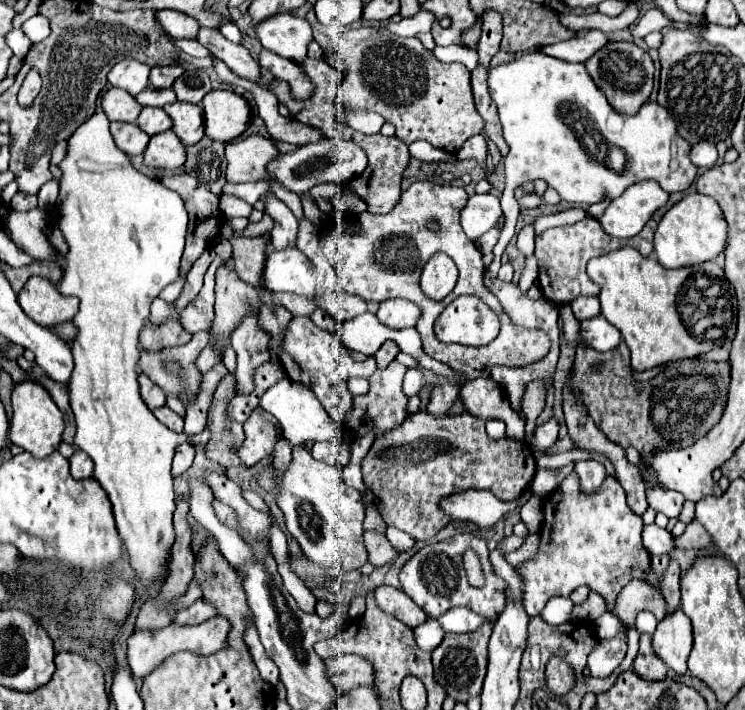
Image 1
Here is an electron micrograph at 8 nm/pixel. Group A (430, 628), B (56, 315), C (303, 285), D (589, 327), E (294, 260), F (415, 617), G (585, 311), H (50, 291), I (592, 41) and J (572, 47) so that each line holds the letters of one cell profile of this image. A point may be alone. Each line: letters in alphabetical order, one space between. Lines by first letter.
A
B H
C E
D
F
G
I J

